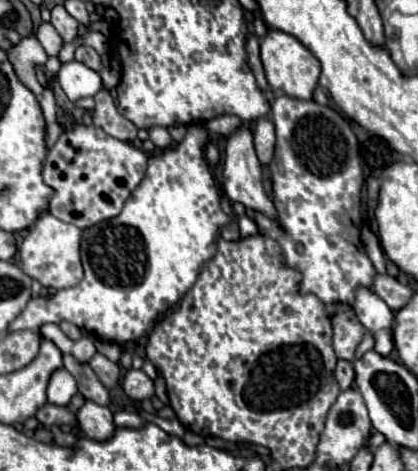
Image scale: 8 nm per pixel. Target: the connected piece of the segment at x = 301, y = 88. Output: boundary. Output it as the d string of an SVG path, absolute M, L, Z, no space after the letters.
M268 30L260 42L260 58L264 64L266 80L274 90L282 90L290 98L300 98L300 100L312 98L312 92L314 92L314 88L318 84L318 76L320 76L320 62L294 36L280 32L280 30Z

